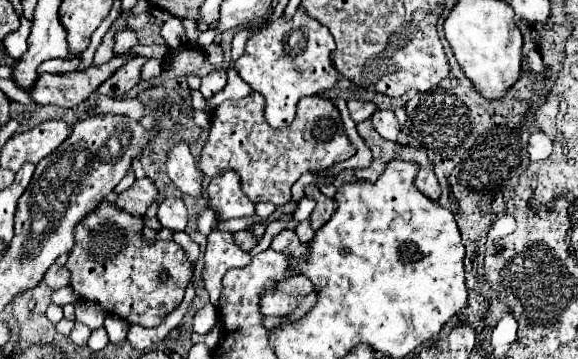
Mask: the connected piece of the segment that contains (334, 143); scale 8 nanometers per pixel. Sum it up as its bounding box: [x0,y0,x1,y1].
[199,92,355,206]

